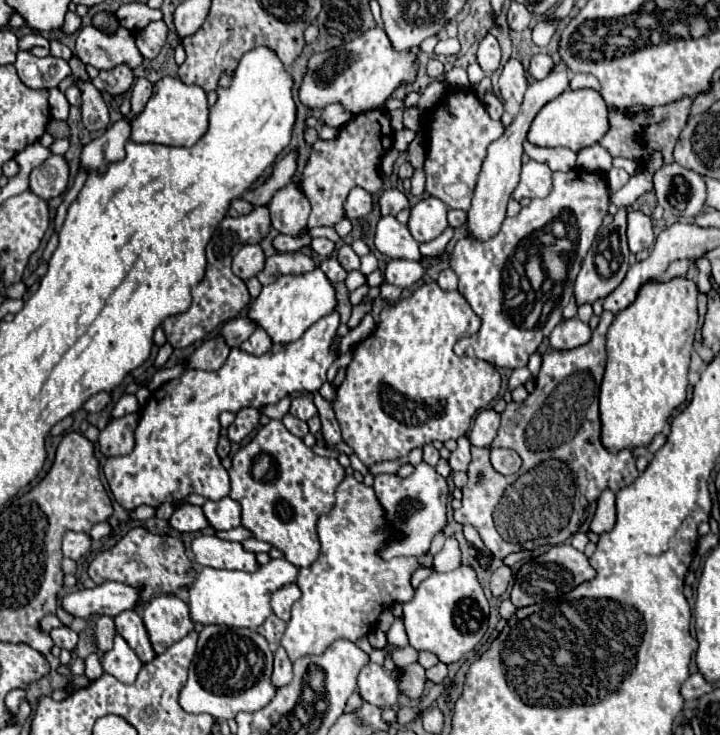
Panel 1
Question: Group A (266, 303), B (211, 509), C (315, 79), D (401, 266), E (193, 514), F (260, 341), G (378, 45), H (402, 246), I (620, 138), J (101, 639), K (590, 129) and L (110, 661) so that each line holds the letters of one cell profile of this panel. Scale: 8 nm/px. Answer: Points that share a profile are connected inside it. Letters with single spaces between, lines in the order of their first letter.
A
B
C G
D
E
F
H
I
J
K
L

